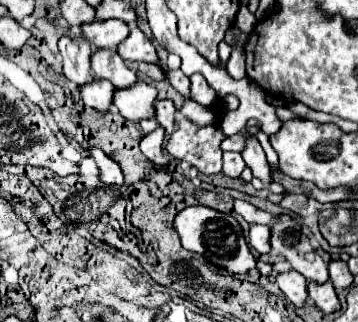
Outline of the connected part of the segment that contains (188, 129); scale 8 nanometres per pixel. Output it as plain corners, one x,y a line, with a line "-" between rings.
182,118
176,132
170,136
166,150
174,158
190,162
204,174
216,174
222,170
222,140
224,134
220,132
218,118
208,126
194,126
190,120

